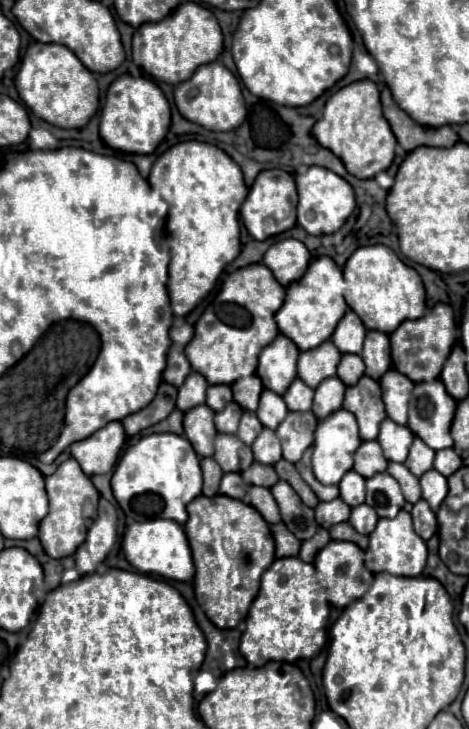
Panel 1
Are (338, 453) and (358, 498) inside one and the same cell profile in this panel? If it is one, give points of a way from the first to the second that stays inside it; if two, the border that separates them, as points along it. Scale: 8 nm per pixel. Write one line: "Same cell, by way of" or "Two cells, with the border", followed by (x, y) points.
Two cells, with the border (338, 486), (338, 483), (340, 483), (342, 477), (344, 477), (344, 475), (348, 471), (353, 470)

